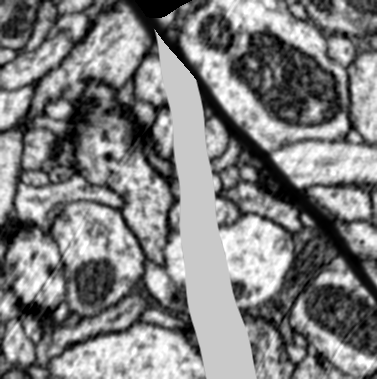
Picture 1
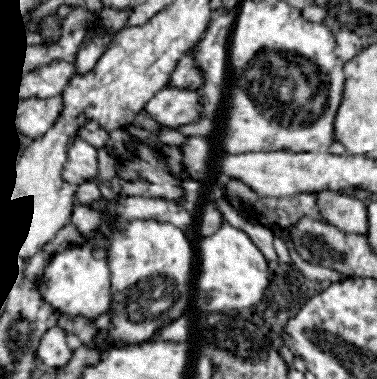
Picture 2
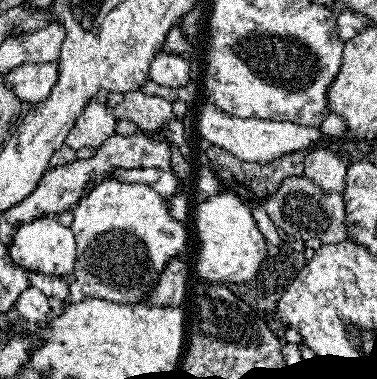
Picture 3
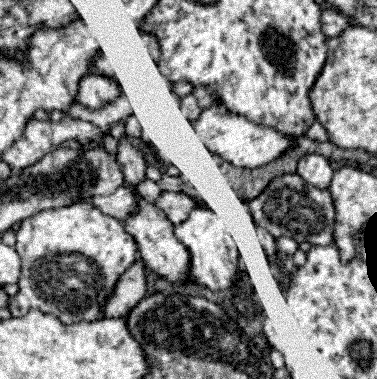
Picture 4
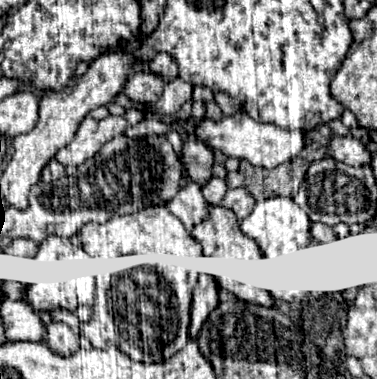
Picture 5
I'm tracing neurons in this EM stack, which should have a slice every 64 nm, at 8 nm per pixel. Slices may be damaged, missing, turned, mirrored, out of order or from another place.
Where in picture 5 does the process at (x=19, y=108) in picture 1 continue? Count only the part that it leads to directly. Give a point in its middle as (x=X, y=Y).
(x=17, y=114)

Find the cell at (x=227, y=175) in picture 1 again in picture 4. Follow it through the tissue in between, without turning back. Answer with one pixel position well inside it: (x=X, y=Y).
(x=171, y=184)

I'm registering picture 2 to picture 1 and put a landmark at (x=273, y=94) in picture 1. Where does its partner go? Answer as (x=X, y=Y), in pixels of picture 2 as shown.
(x=268, y=100)

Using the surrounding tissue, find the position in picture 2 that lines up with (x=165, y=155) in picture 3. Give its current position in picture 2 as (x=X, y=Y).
(x=185, y=190)

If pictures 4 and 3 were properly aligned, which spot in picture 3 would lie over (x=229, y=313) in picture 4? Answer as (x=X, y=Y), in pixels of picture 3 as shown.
(x=248, y=297)

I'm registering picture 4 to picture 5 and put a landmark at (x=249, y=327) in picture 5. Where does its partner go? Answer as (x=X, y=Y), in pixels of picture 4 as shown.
(x=179, y=317)

